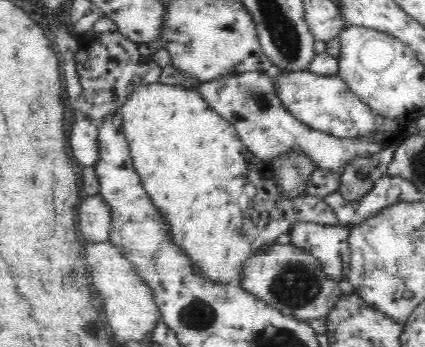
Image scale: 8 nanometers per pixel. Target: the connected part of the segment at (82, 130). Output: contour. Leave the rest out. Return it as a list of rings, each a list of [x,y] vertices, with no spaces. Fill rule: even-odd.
[[[80,116],[73,118],[74,128],[70,132],[70,148],[80,166],[94,167],[100,162],[99,127],[96,123]]]

